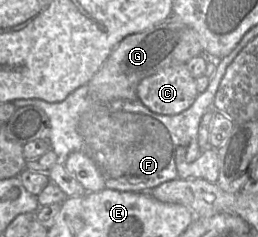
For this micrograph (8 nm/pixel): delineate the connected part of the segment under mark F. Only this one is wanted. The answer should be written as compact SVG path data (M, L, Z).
M239 51L216 60L216 67L209 79L207 89L200 93L195 102L177 115L162 115L152 112L139 100L96 100L88 84L73 91L59 102L42 99L16 99L18 106L33 105L42 109L50 122L48 141L51 150L63 161L73 152L87 154L105 178L105 187L123 192L148 191L162 183L178 178L177 163L182 161L185 146L197 140L202 117L212 109L215 93L228 65Z

